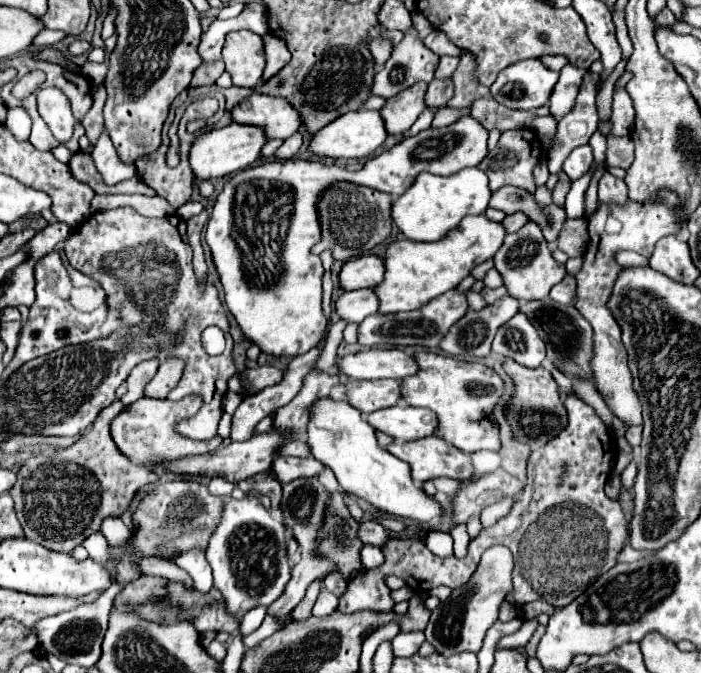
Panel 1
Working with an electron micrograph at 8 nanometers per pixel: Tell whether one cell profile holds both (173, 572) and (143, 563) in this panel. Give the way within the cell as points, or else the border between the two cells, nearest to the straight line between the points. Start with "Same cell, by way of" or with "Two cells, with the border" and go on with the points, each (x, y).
Same cell, by way of (158, 567)

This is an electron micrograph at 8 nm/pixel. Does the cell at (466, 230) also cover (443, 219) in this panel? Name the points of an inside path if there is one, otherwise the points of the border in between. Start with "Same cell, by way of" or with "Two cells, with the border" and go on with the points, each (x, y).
Two cells, with the border (402, 237), (418, 242), (437, 242), (444, 239), (447, 233), (462, 221), (462, 218), (469, 215), (484, 214)

